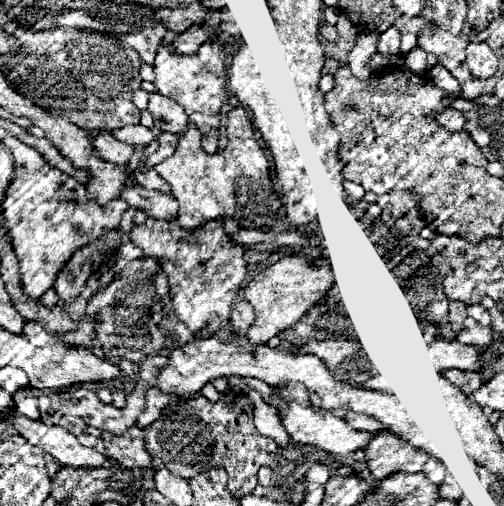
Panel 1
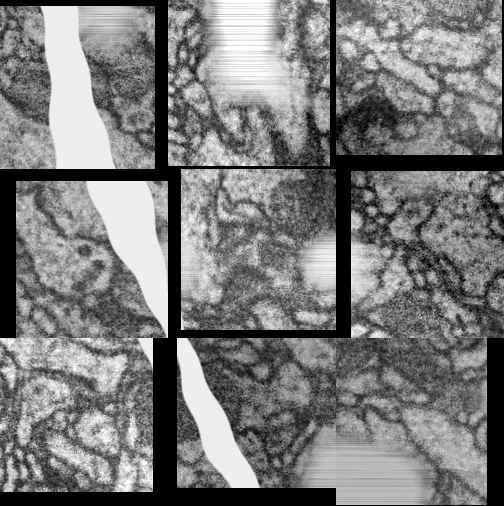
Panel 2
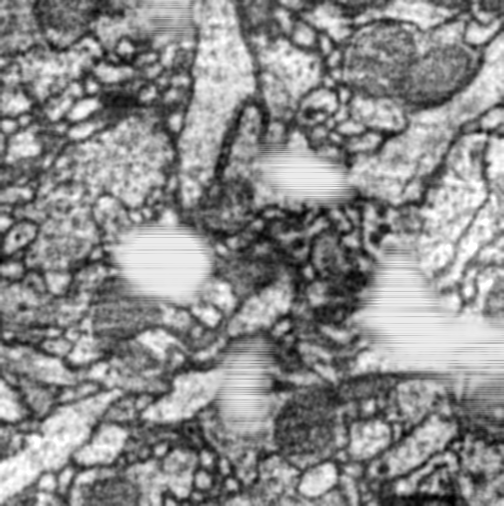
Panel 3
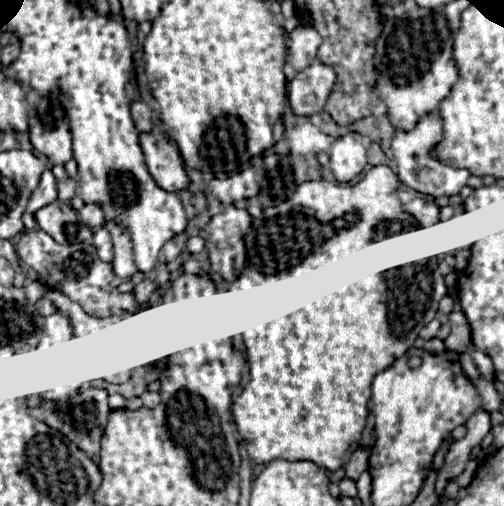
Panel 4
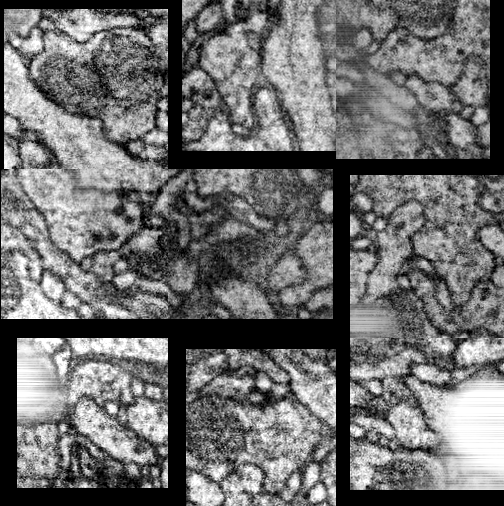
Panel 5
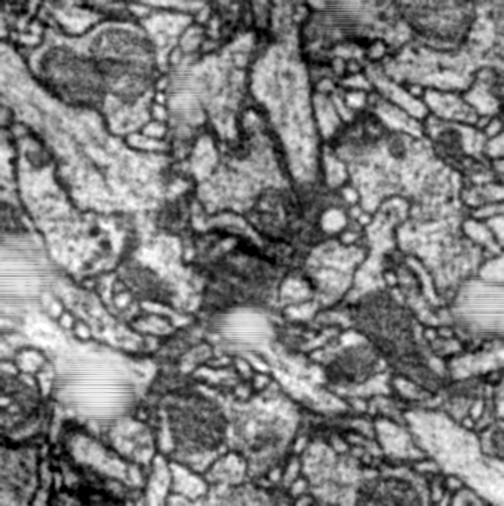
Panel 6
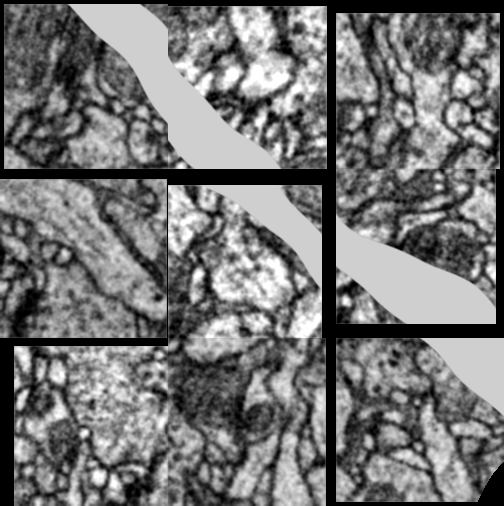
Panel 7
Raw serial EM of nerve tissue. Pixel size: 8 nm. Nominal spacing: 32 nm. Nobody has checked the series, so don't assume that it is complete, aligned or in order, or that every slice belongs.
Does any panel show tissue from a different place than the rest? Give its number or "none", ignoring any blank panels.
4

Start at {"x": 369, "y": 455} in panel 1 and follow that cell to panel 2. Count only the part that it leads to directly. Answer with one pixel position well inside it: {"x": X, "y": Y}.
{"x": 389, "y": 437}

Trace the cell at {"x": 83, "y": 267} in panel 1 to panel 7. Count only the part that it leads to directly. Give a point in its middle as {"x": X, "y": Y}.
{"x": 354, "y": 118}

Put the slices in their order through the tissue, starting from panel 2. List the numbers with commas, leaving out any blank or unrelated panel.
2, 6, 5, 3, 7, 1

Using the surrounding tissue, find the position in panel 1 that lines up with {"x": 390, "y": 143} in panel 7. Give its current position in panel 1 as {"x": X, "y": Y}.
{"x": 64, "y": 334}

